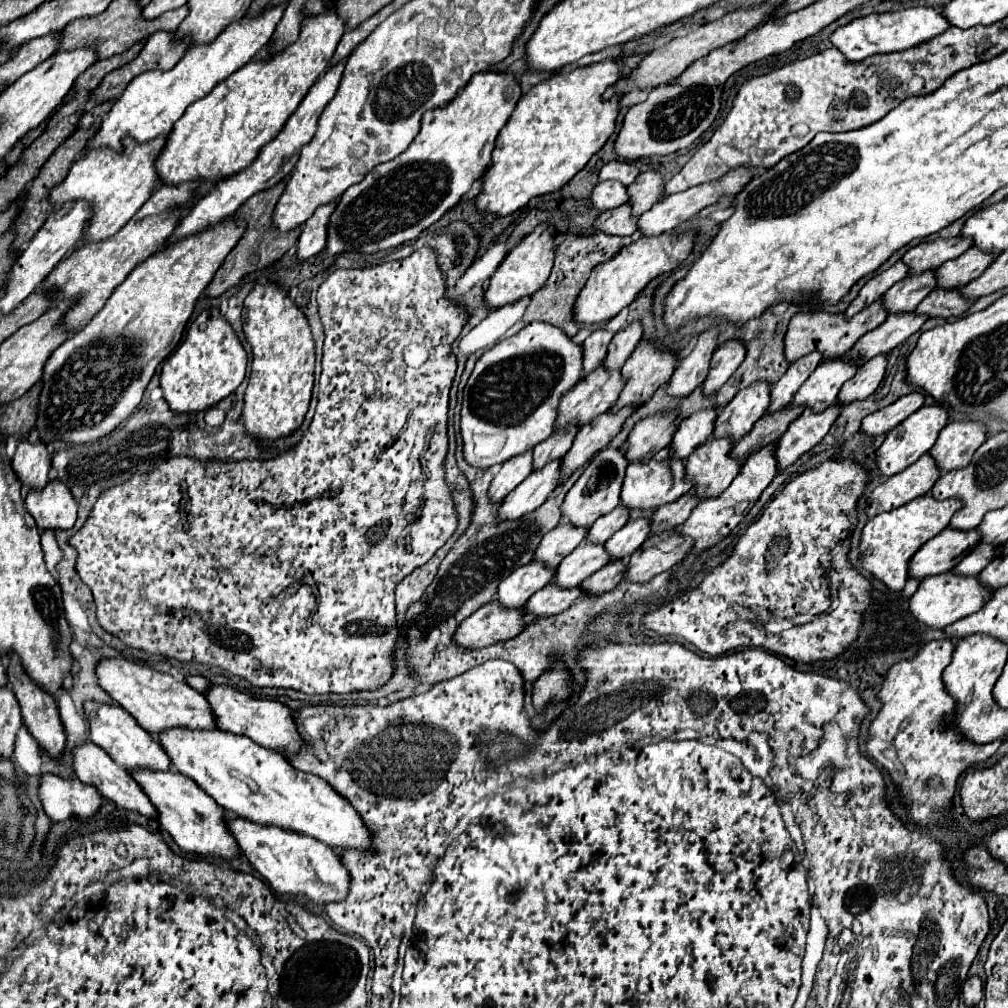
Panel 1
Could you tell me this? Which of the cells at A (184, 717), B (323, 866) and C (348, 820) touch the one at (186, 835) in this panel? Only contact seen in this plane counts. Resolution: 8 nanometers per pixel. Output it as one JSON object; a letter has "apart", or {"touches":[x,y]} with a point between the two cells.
{"A":"apart","B":{"touches":[231,833]},"C":{"touches":[203,790]}}

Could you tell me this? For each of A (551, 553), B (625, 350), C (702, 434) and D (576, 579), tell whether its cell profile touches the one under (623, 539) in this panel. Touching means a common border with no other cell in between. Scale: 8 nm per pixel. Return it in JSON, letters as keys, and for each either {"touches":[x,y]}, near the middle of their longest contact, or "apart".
{"A":"apart","B":"apart","C":"apart","D":{"touches":[608,552]}}

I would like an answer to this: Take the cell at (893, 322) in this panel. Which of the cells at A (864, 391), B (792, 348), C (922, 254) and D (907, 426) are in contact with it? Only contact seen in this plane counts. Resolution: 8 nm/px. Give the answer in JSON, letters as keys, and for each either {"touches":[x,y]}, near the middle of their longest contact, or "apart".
{"A":{"touches":[874,355]},"B":{"touches":[868,331]},"C":"apart","D":"apart"}

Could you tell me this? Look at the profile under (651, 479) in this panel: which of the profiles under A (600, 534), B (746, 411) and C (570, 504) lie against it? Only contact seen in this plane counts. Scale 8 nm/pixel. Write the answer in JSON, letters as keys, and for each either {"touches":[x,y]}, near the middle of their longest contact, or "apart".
{"A":{"touches":[625,506]},"B":"apart","C":{"touches":[622,483]}}

